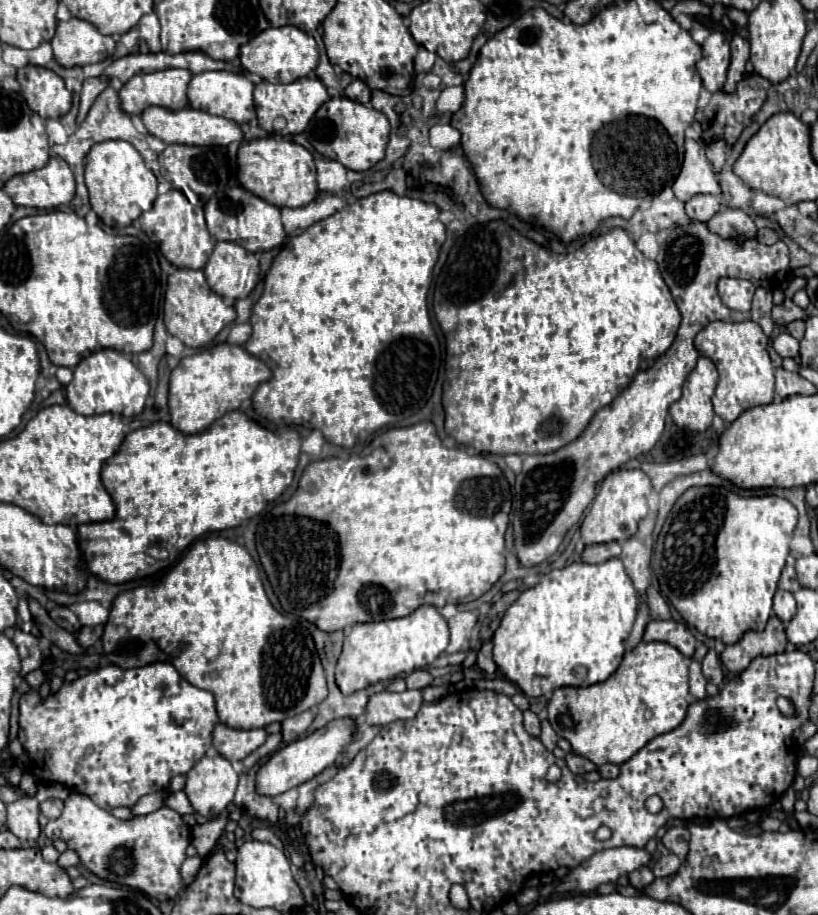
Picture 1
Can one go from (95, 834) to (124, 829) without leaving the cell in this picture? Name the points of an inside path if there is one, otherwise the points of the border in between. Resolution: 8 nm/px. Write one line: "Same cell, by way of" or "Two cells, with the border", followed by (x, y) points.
Same cell, by way of (109, 834)

